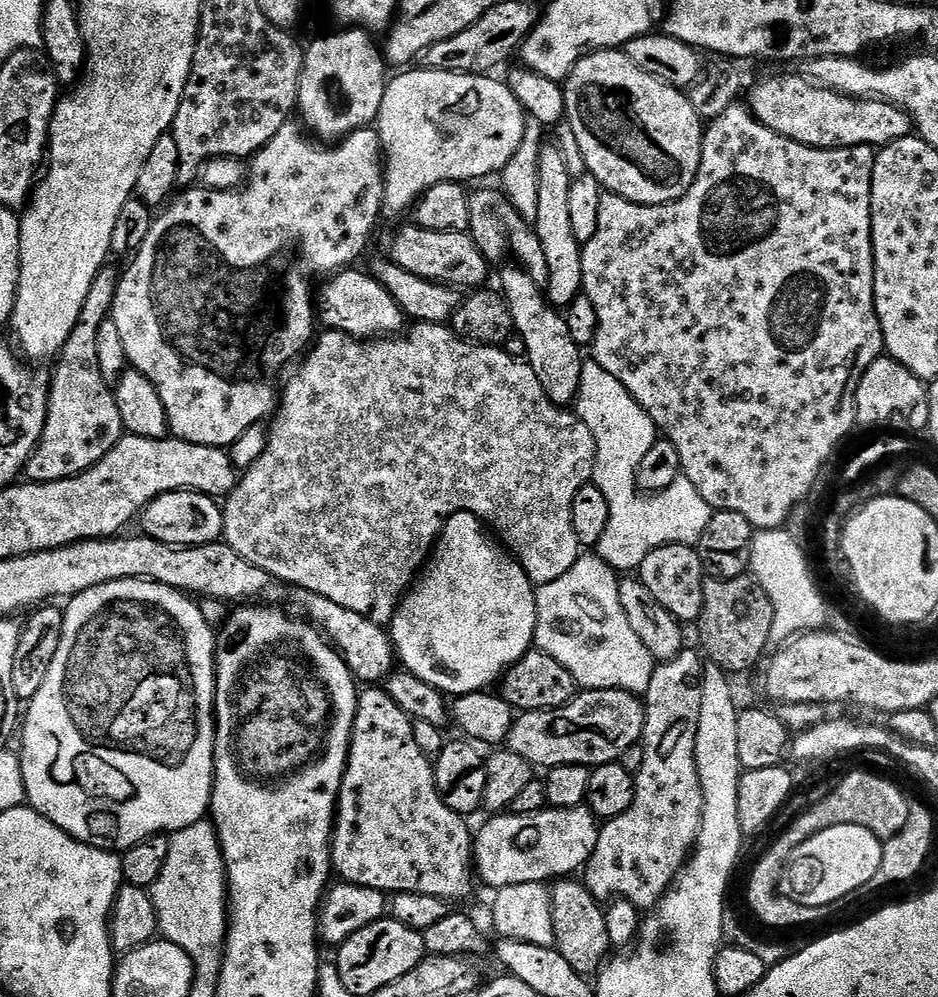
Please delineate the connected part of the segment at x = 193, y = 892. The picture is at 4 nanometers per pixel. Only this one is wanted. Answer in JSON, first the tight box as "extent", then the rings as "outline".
{"extent":[150,819,230,980],"outline":[[[211,819],[199,820],[171,833],[170,855],[166,858],[166,866],[162,866],[162,874],[158,874],[158,882],[152,884],[150,895],[154,902],[159,935],[189,952],[196,964],[196,971],[204,972],[208,980],[212,980],[212,976],[220,976],[222,949],[228,935],[230,917],[224,851],[220,849],[220,839]]]}

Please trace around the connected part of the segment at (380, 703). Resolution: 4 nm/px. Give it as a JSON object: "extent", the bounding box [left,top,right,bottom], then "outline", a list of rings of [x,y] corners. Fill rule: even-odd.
{"extent":[332,686,474,902],"outline":[[[368,686],[359,693],[356,710],[356,729],[352,731],[352,749],[348,752],[348,769],[344,771],[344,781],[340,787],[340,802],[336,810],[336,819],[332,830],[332,866],[335,875],[341,881],[357,884],[363,888],[373,888],[385,894],[415,894],[418,896],[436,896],[442,902],[464,900],[472,892],[474,884],[474,861],[472,859],[472,845],[474,843],[473,829],[468,829],[469,821],[454,810],[446,806],[436,789],[436,773],[434,764],[429,757],[422,754],[414,736],[414,721],[405,714],[388,696],[387,691],[380,686]]]}

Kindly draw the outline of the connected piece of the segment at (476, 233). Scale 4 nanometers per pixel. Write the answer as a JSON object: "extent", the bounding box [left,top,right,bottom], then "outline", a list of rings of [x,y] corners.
{"extent":[469,189,549,287],"outline":[[[499,189],[480,190],[474,192],[469,200],[471,202],[469,233],[489,263],[496,264],[508,256],[513,256],[515,259],[513,261],[530,274],[536,285],[547,287],[549,270],[542,244],[531,223],[517,211],[507,195]]]}

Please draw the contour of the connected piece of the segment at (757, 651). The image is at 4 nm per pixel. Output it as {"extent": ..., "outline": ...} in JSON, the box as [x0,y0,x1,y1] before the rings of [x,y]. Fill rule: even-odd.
{"extent":[698,575,774,674],"outline":[[[751,575],[729,580],[705,579],[704,605],[698,627],[706,656],[708,651],[707,659],[729,674],[750,671],[760,659],[765,659],[764,651],[770,648],[774,614],[766,590]]]}

